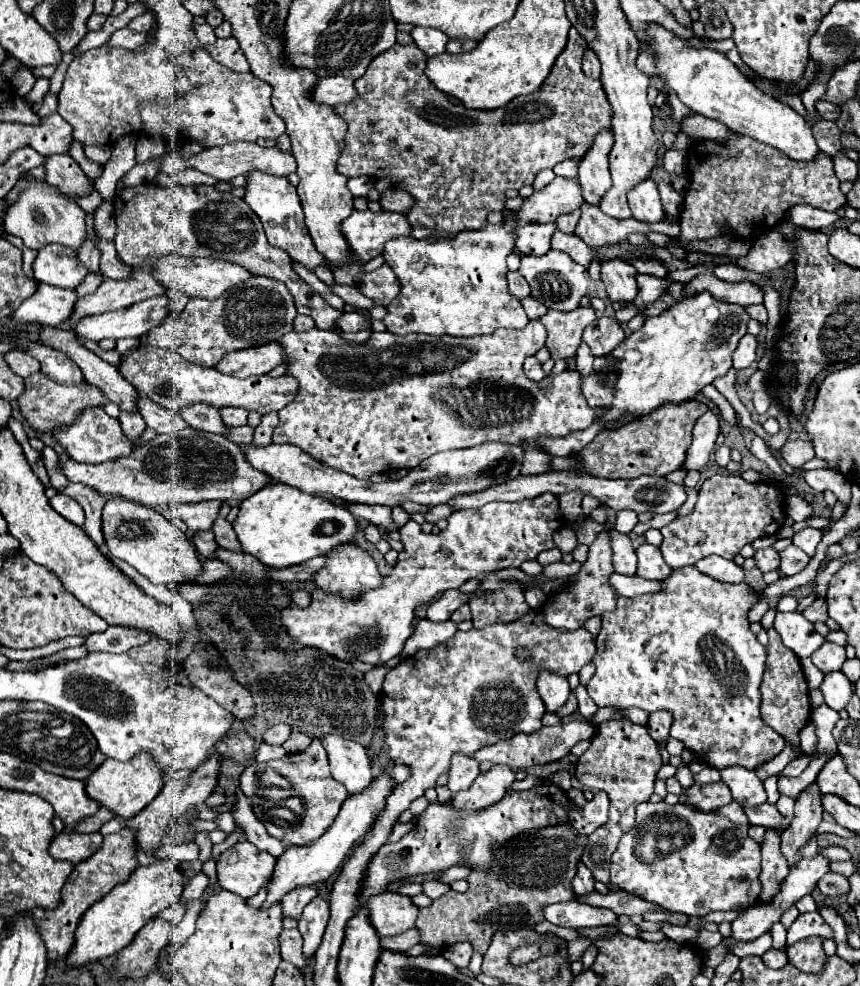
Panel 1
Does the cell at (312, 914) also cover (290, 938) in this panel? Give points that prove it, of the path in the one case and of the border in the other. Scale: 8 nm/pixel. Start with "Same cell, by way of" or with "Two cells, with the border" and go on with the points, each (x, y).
Two cells, with the border (297, 928), (303, 938), (302, 950), (305, 962), (303, 971)

